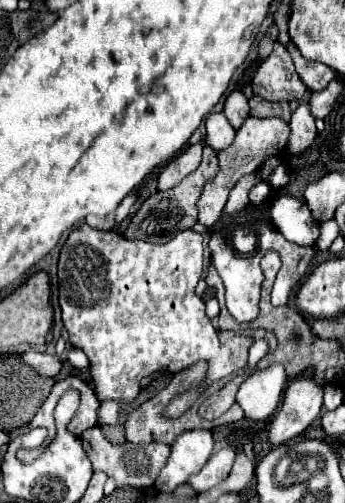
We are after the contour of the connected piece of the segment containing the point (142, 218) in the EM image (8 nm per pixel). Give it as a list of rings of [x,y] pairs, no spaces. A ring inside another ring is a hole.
[[[206,144],[204,146],[204,158],[202,158],[202,164],[198,166],[198,170],[194,170],[190,176],[186,176],[178,186],[174,186],[166,192],[156,192],[154,196],[150,196],[140,206],[136,216],[132,218],[126,236],[136,238],[136,240],[144,240],[144,242],[164,244],[164,242],[172,240],[178,232],[182,232],[186,228],[194,228],[194,224],[198,222],[198,196],[202,194],[204,184],[210,182],[218,174],[218,168],[220,168],[218,152]]]

